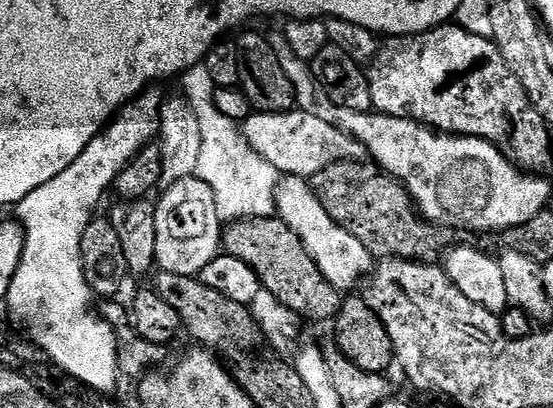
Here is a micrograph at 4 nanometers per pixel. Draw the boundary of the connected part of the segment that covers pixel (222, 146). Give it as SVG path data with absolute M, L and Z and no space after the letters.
M203 63L184 72L181 81L182 96L194 110L199 129L202 130L202 151L199 153L195 177L211 186L222 222L274 216L275 191L281 178L280 172L251 149L238 124L229 117L224 117L223 113L215 108L216 86Z

